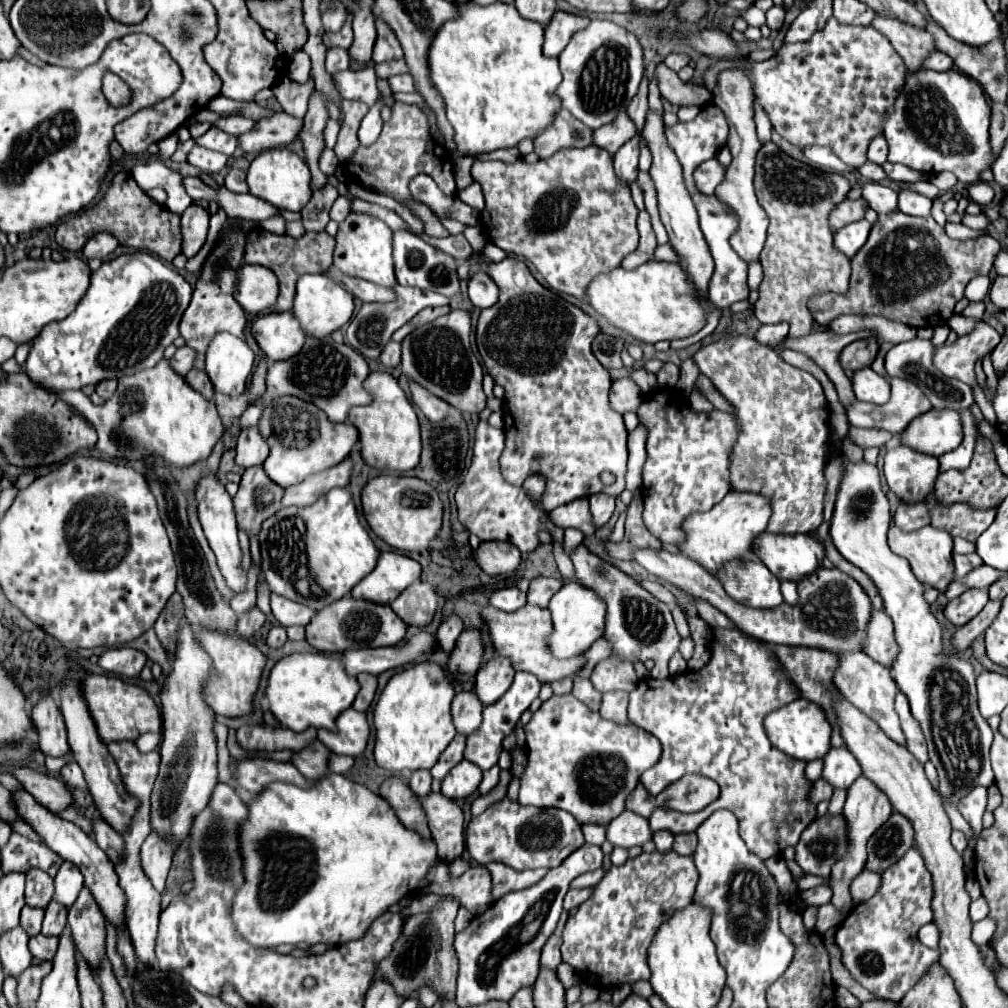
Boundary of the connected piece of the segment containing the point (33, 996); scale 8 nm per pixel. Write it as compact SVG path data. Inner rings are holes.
M38 963L22 971L22 975L18 977L18 989L16 989L20 1007L34 1007L40 995L40 983L50 973L50 967L52 963Z

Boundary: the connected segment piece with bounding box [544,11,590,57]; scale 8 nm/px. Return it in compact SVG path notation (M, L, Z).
M556 11L550 23L544 27L544 55L556 57L564 51L570 37L588 25L588 17Z

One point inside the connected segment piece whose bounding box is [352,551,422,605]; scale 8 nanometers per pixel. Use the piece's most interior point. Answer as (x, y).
(394, 572)

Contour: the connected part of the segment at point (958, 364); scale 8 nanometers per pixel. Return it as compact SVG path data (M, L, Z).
M980 321L972 333L958 337L952 345L938 347L934 365L948 377L962 379L968 385L976 385L975 365L1000 343L1000 333L988 323Z

